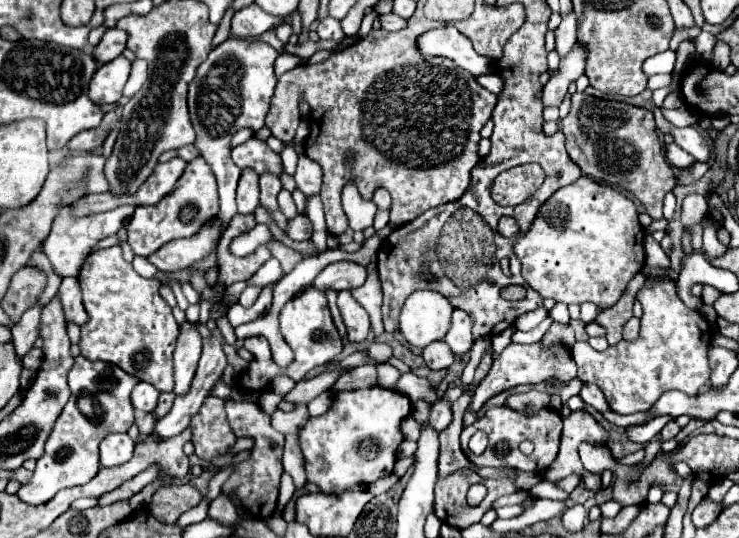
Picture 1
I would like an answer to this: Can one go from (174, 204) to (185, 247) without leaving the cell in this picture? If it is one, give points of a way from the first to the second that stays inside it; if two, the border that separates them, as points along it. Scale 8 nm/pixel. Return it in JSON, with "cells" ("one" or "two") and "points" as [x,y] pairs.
{"cells":"two","points":[[146,257],[151,256],[164,244],[170,243],[172,240],[189,238],[194,236],[194,234],[198,234],[206,224],[216,219]]}

